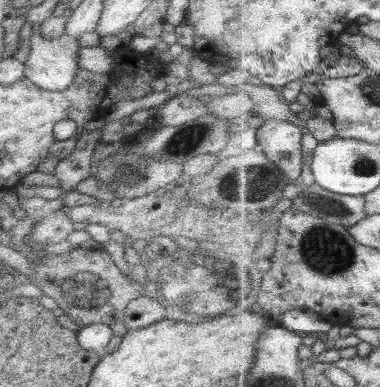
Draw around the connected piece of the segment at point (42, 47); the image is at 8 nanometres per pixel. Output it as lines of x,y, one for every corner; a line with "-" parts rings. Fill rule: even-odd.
39,30
32,32
30,40
24,77
46,91
62,91
70,87
79,70
81,43
66,34
58,39
46,39

